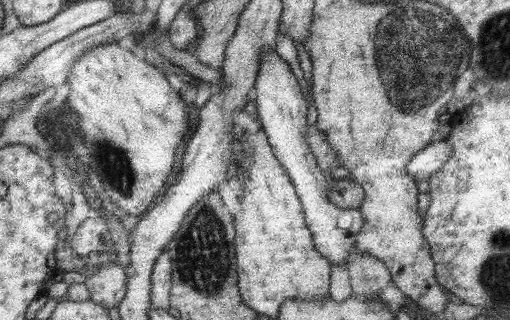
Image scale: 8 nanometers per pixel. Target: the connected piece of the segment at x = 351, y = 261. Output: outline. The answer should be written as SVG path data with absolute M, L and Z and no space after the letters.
M348 252L343 269L351 282L352 295L356 297L379 296L389 285L390 271L381 261L367 253Z

